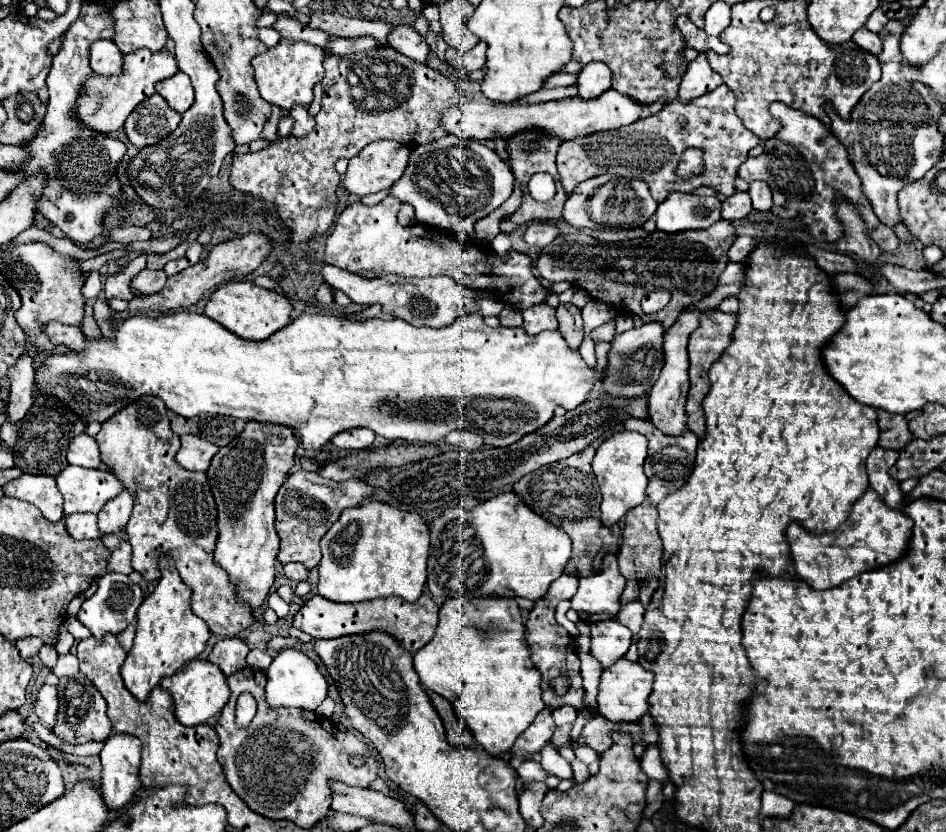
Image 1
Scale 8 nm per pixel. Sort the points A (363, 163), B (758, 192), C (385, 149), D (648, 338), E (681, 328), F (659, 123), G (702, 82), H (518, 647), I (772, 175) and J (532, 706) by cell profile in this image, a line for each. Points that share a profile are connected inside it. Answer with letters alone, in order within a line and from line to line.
A C
B
D
E
F
G
H J
I

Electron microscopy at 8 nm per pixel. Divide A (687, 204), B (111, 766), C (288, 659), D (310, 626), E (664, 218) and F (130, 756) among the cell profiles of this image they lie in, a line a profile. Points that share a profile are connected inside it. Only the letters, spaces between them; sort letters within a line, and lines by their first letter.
A E
B F
C
D

